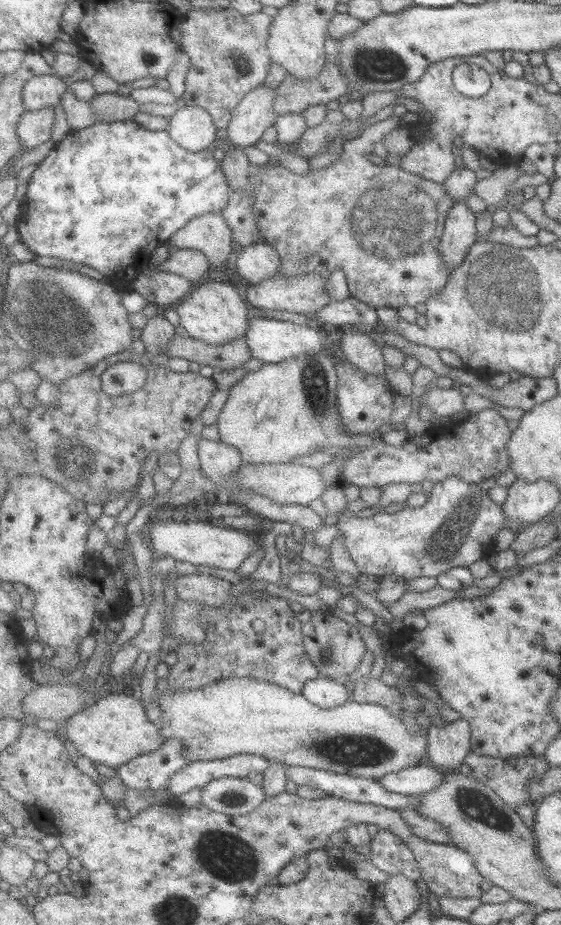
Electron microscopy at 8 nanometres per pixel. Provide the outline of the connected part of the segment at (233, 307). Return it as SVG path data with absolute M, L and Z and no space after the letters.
M209 280L185 298L176 308L176 312L188 336L213 346L227 344L245 336L249 330L252 317L249 316L249 306L243 298L237 290L237 283Z

